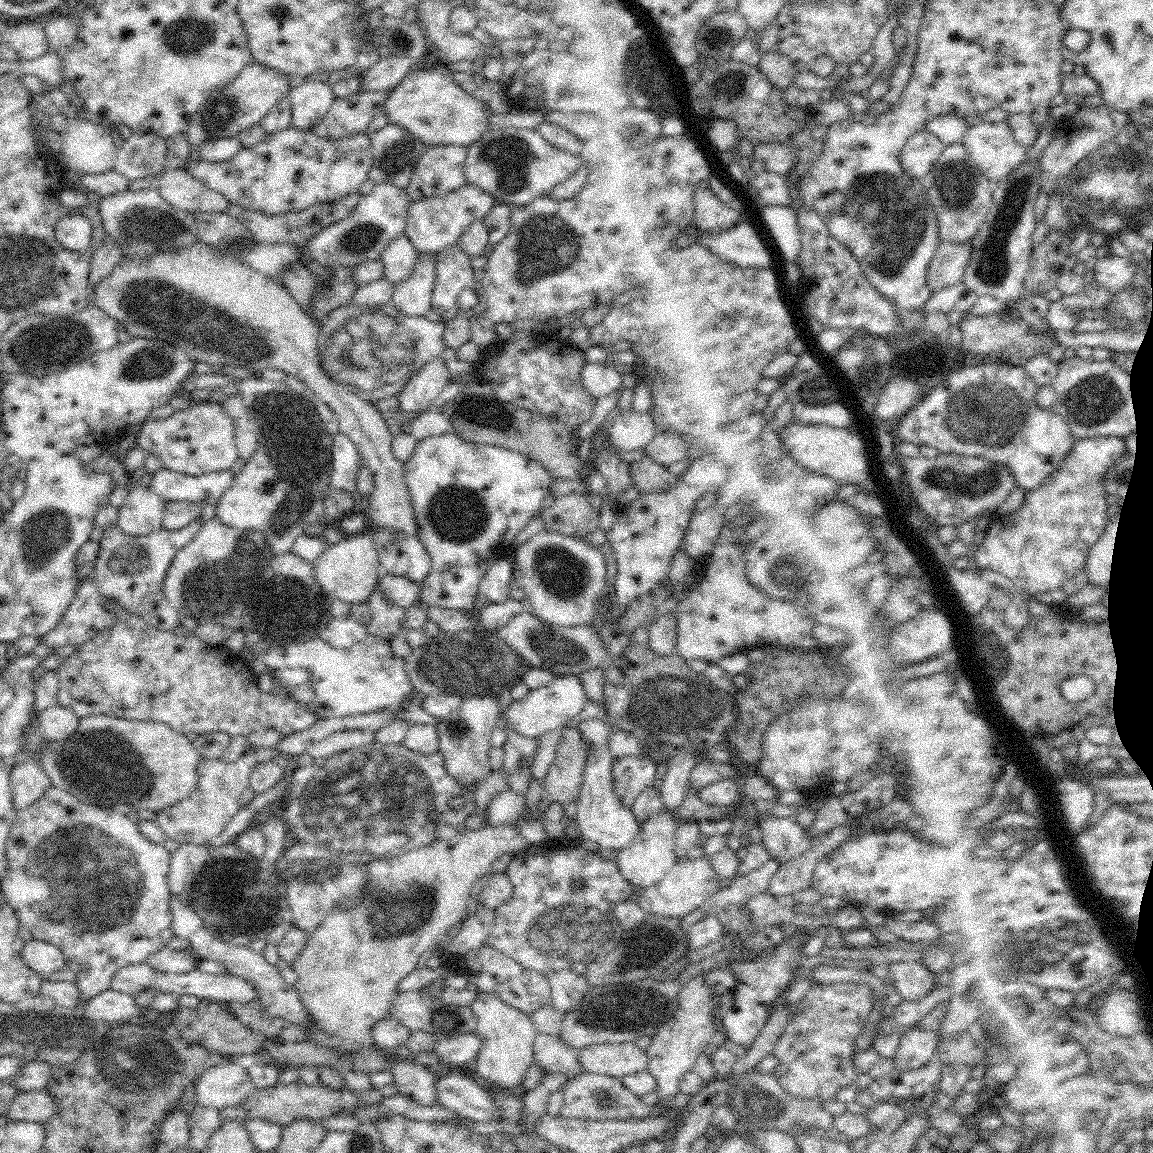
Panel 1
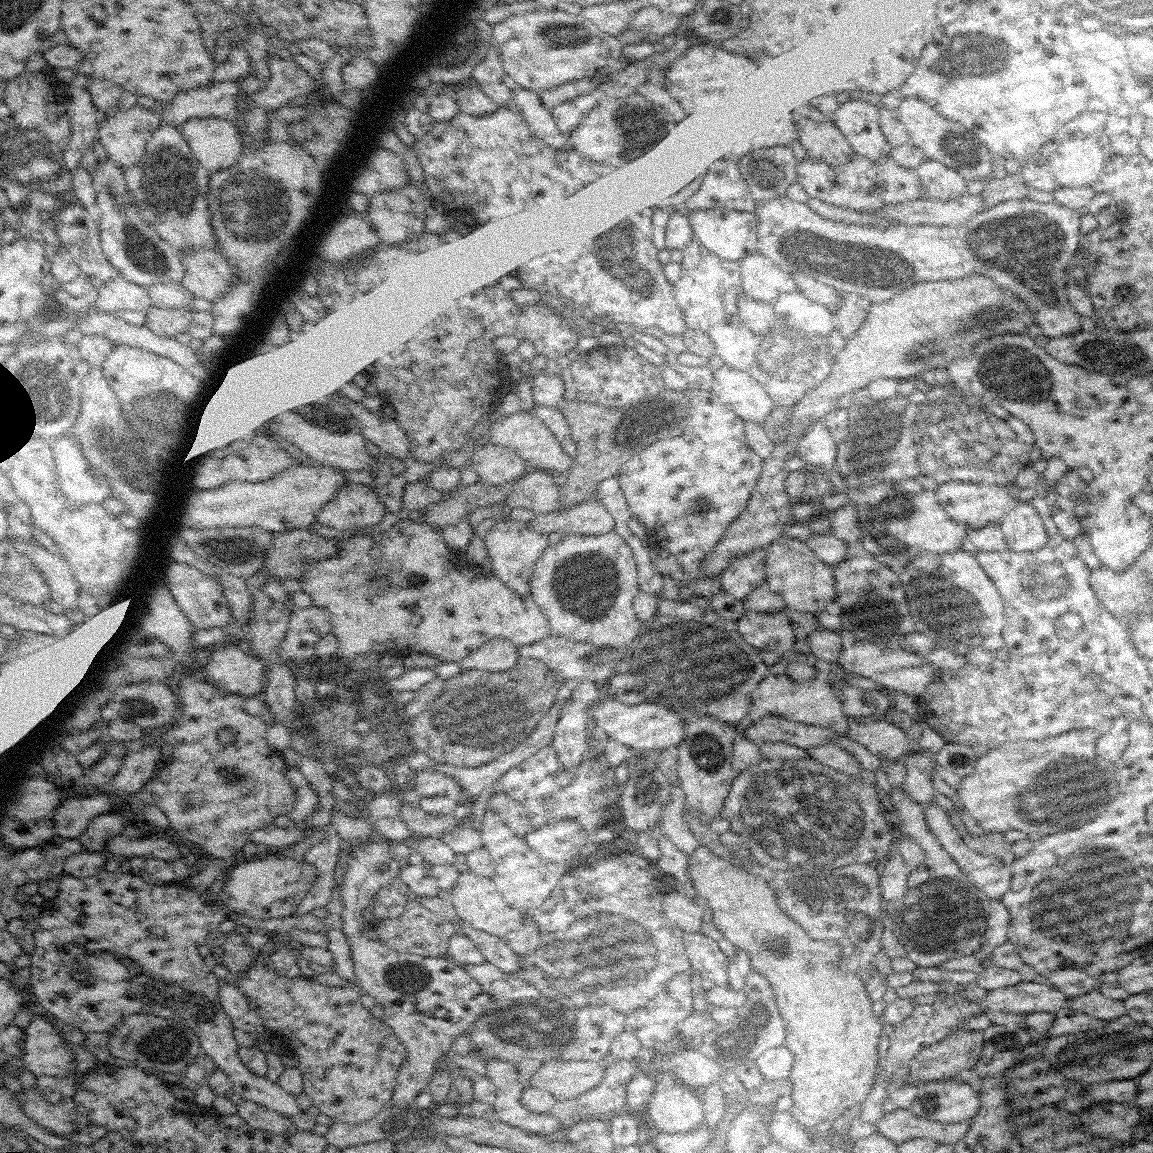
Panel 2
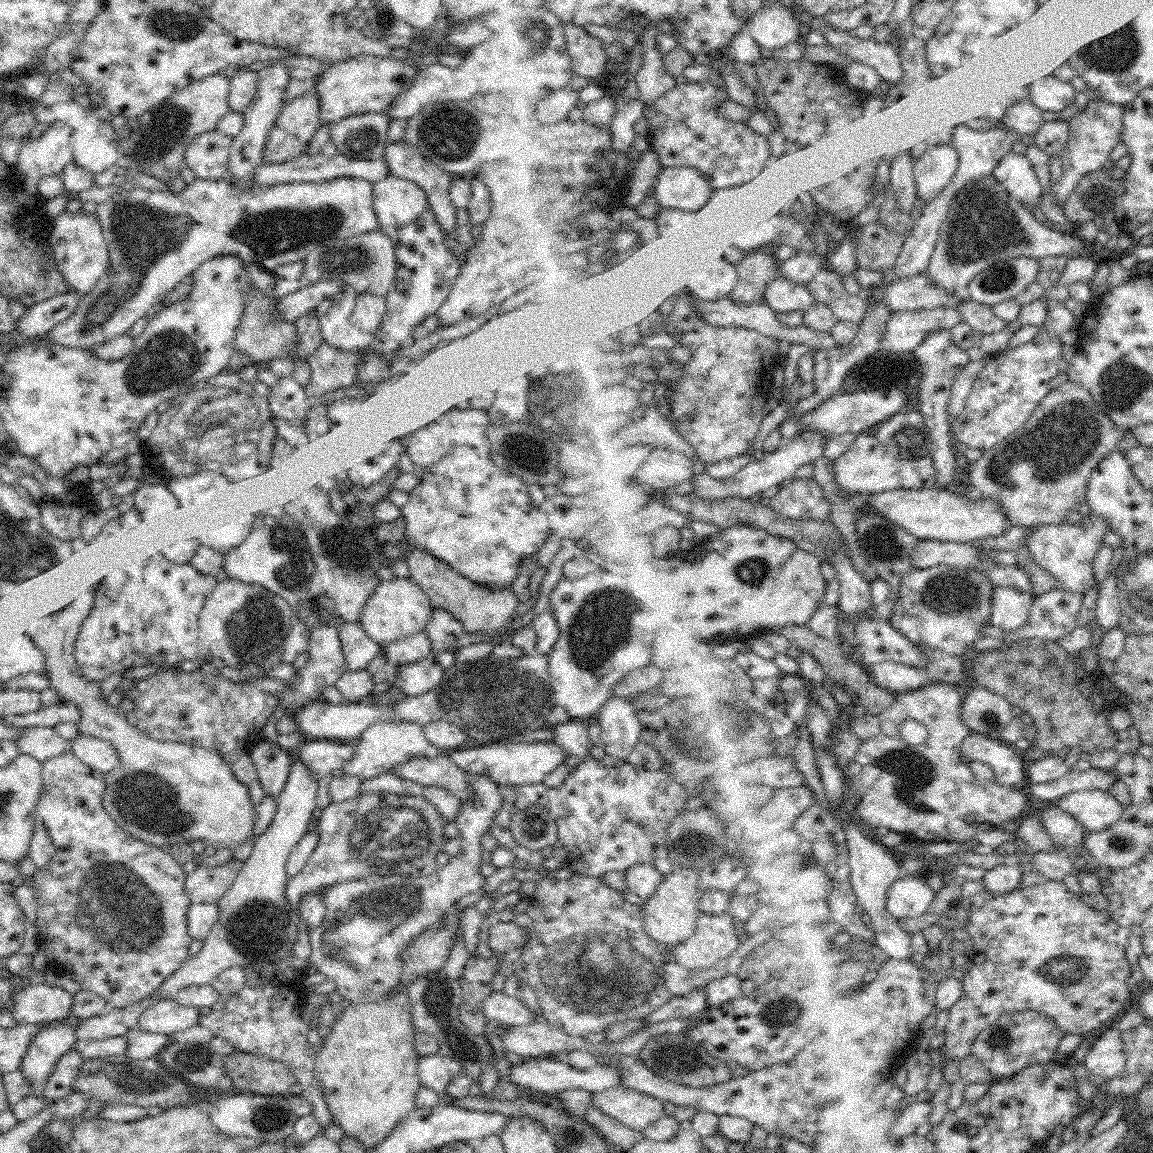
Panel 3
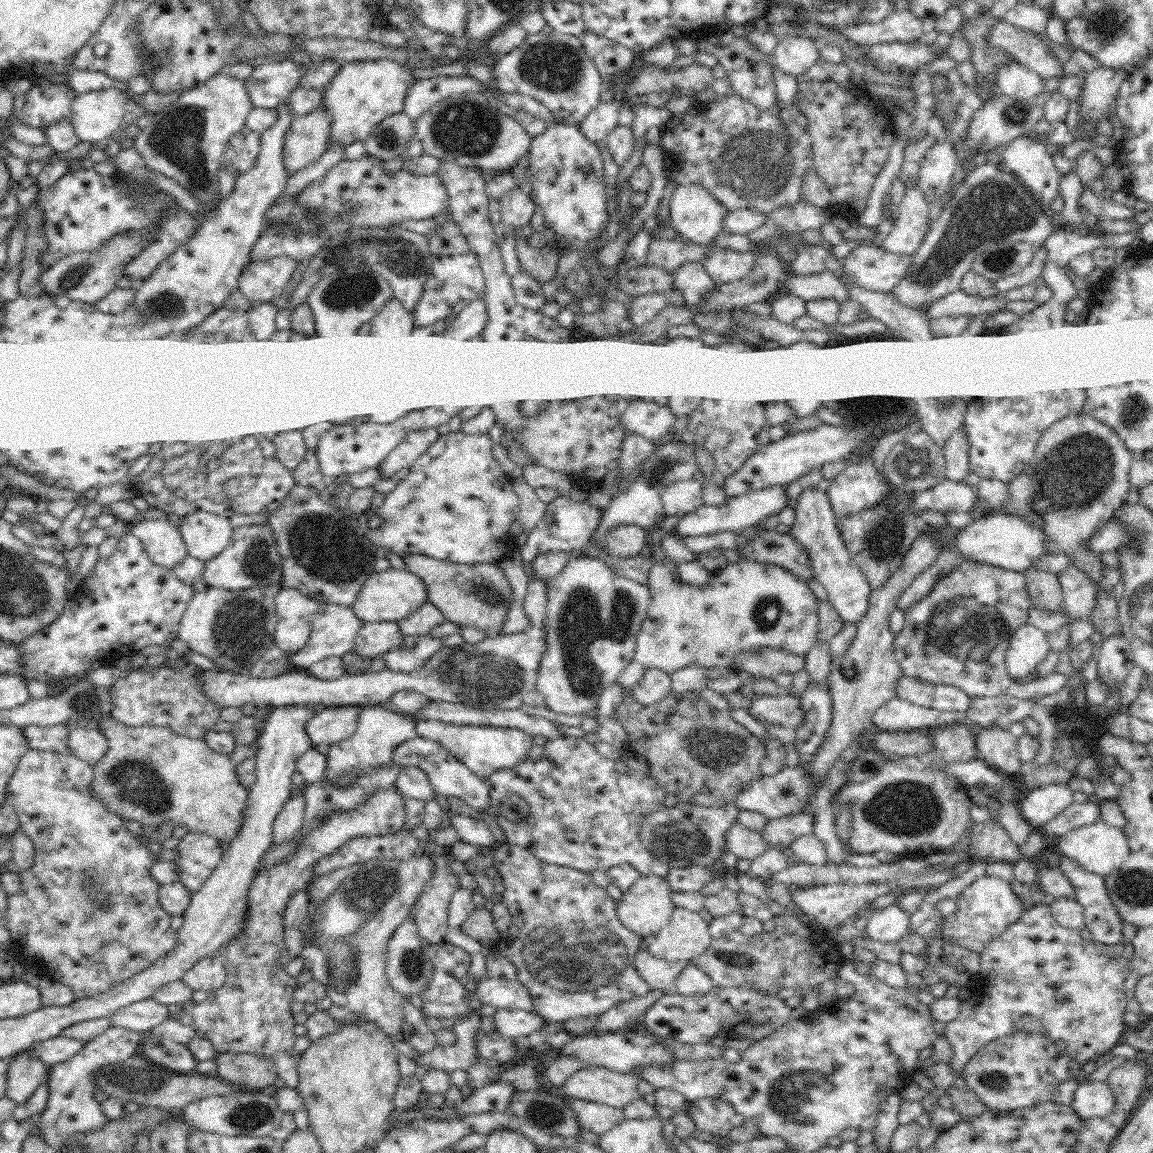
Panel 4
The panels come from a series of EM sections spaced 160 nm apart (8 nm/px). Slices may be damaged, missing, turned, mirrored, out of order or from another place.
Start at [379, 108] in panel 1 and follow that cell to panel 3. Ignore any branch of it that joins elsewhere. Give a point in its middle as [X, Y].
[296, 124]

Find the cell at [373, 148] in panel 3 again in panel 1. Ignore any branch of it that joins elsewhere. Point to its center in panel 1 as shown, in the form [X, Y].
[397, 153]

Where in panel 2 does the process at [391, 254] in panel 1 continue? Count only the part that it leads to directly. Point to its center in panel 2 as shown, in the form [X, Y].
[763, 282]

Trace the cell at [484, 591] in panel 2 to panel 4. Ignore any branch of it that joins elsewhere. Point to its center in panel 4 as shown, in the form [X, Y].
[752, 605]

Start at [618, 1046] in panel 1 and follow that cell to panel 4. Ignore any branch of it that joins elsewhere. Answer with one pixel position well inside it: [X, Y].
[597, 1084]

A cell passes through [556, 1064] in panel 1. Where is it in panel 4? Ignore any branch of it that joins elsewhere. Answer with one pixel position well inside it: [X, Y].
[598, 1118]

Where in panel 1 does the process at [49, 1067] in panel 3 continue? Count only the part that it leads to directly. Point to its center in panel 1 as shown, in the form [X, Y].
[11, 980]

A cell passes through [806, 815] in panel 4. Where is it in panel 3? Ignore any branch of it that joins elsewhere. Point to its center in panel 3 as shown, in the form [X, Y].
[777, 817]

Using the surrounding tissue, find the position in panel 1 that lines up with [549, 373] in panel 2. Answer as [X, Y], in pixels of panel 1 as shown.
[612, 373]

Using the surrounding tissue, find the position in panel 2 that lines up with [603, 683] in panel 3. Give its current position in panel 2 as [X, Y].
[575, 657]

